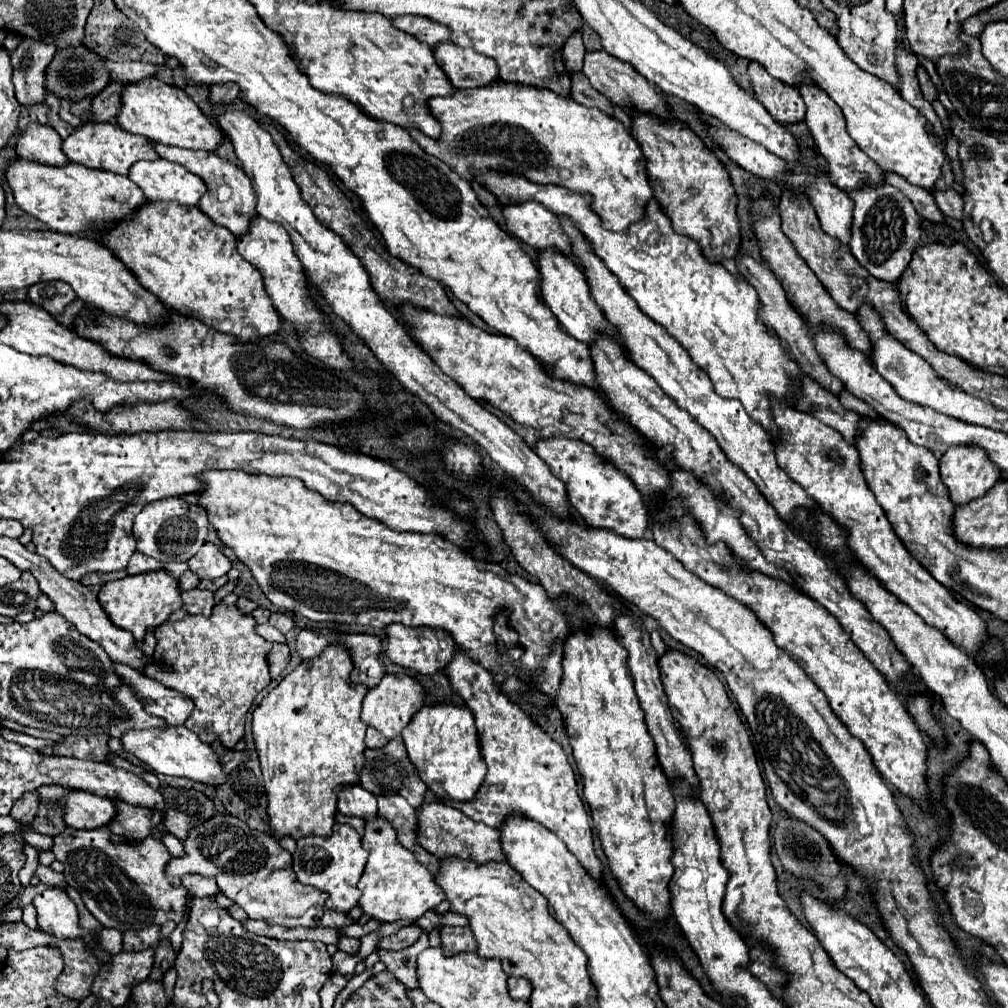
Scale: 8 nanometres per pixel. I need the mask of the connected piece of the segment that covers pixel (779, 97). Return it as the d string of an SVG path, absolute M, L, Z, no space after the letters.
M750 62L748 76L754 90L754 98L766 106L770 116L780 124L790 124L804 120L806 106L800 98L800 92L794 86L786 86L778 78L772 78L764 66Z

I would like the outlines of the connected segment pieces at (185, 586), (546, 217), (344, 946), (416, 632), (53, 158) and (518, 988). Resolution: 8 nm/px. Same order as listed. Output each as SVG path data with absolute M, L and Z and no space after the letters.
M188 570L188 572L184 572L180 578L178 578L178 588L184 592L184 590L192 590L192 588L196 588L198 586L198 578Z
M518 202L502 206L506 228L526 244L540 248L558 248L562 254L570 254L570 242L558 224L558 216L544 208L540 202Z
M340 936L338 940L338 950L348 952L348 954L356 954L360 948L360 942L356 938L348 938L348 936Z
M390 624L384 628L384 632L388 636L388 650L386 650L388 658L394 664L420 672L420 674L434 674L434 672L442 670L456 652L456 642L446 630L440 630L440 638L438 638L438 630L428 628L428 626L426 628L422 628L422 626L408 628L408 626L400 626L400 624Z
M30 124L16 142L18 158L46 166L64 166L70 162L62 152L62 138L50 126Z
M508 978L508 990L514 1000L528 1000L532 994L532 986L524 978Z

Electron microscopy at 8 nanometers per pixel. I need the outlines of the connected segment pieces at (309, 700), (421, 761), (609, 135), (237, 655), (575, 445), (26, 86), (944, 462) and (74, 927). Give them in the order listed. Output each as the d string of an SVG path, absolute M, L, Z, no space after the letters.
M330 644L328 650L320 654L320 658L302 662L294 672L290 672L252 712L252 734L260 756L260 768L268 798L270 834L278 840L286 836L292 836L294 840L300 840L304 836L328 838L332 832L332 824L336 822L336 802L340 790L358 784L366 748L366 726L360 720L360 710L368 688L362 684L352 684L350 672L352 660L348 656L348 650L338 644Z
M452 704L424 706L416 712L416 718L412 718L402 738L408 756L420 774L420 780L434 794L440 794L440 800L446 802L474 800L484 782L486 764L480 754L472 712L466 706L452 706Z
M500 80L488 86L456 90L452 96L434 96L426 104L430 114L438 120L442 134L434 140L424 132L420 134L416 128L410 128L410 136L420 142L428 154L448 164L460 178L468 178L468 182L472 182L476 180L472 170L500 170L506 174L524 176L536 184L556 184L578 194L588 194L592 198L592 210L602 218L602 226L614 232L628 230L634 222L646 216L646 206L654 194L646 176L644 154L626 126L600 108L582 106L572 98L554 94L548 88Z
M216 604L212 610L212 616L186 616L180 622L164 622L154 630L156 636L156 650L152 660L144 670L148 678L154 678L162 682L164 686L182 692L194 702L194 710L186 724L212 724L214 736L222 742L224 748L234 748L234 744L244 736L244 722L246 722L246 712L252 706L256 698L256 684L258 692L268 686L272 680L268 674L268 664L266 664L266 654L272 648L270 642L260 638L254 630L256 622L250 614L242 614L236 606L226 606L226 604Z
M546 438L540 440L534 450L548 464L552 474L566 484L566 492L574 510L590 528L604 528L624 538L644 538L648 530L648 510L628 476L616 472L608 462L596 456L588 444L580 440Z
M24 38L12 54L16 100L24 108L32 108L46 100L46 68L56 54L54 46Z
M962 446L962 450L948 450L940 458L940 478L956 506L982 498L998 482L998 476L996 466L984 458L982 450Z
M48 888L40 896L34 898L34 908L38 912L40 930L54 934L56 938L84 938L94 946L94 932L86 932L78 926L78 910L76 904L68 898L68 894L58 888Z

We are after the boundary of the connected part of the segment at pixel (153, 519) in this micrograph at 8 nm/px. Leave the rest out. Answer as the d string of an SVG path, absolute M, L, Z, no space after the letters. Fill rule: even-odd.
M180 496L156 500L144 506L144 510L134 518L136 550L156 558L162 564L164 562L186 562L206 542L208 528L210 528L208 518L204 510L198 508L196 504L190 504Z

